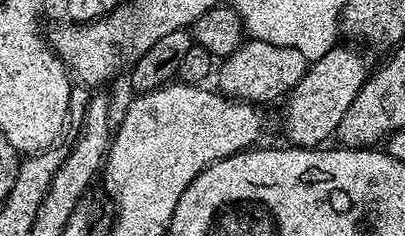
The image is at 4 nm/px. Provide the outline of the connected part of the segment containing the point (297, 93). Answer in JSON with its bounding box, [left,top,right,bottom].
[289,45,371,148]

